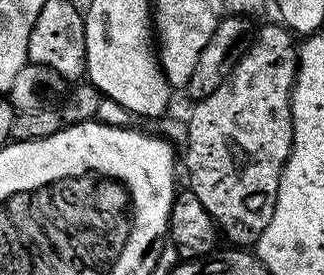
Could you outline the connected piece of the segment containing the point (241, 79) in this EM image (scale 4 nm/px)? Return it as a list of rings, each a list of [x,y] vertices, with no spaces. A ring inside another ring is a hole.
[[[285,25],[266,26],[259,29],[244,56],[232,68],[228,80],[206,98],[193,103],[190,123],[186,126],[186,170],[190,173],[189,189],[204,204],[215,226],[227,243],[238,248],[253,247],[260,240],[272,212],[276,208],[276,196],[282,165],[288,160],[292,148],[292,108],[290,97],[294,80],[298,77],[298,49],[296,38]]]

